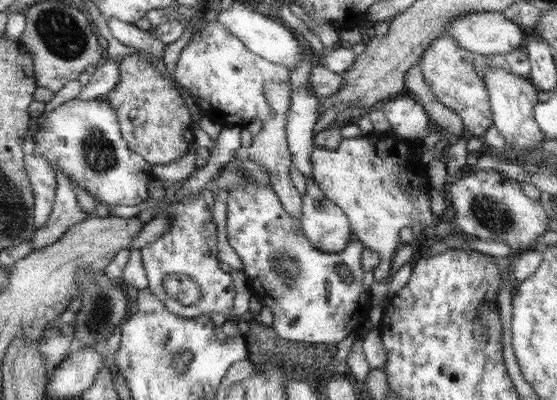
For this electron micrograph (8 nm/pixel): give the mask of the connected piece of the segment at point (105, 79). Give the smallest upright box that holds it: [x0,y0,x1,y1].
[74,57,121,100]

